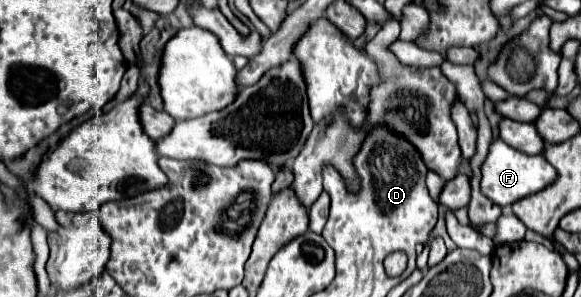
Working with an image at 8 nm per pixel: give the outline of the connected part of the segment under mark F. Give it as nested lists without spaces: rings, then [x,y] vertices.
[[[501,139],[493,141],[493,145],[489,149],[489,155],[487,155],[487,159],[481,167],[481,175],[483,175],[481,191],[501,207],[511,205],[517,199],[529,197],[533,193],[539,193],[539,191],[547,189],[549,185],[553,185],[555,179],[557,179],[557,171],[553,169],[553,165],[549,165],[549,161],[543,155],[539,155],[539,157],[525,155],[525,153],[509,147]]]

